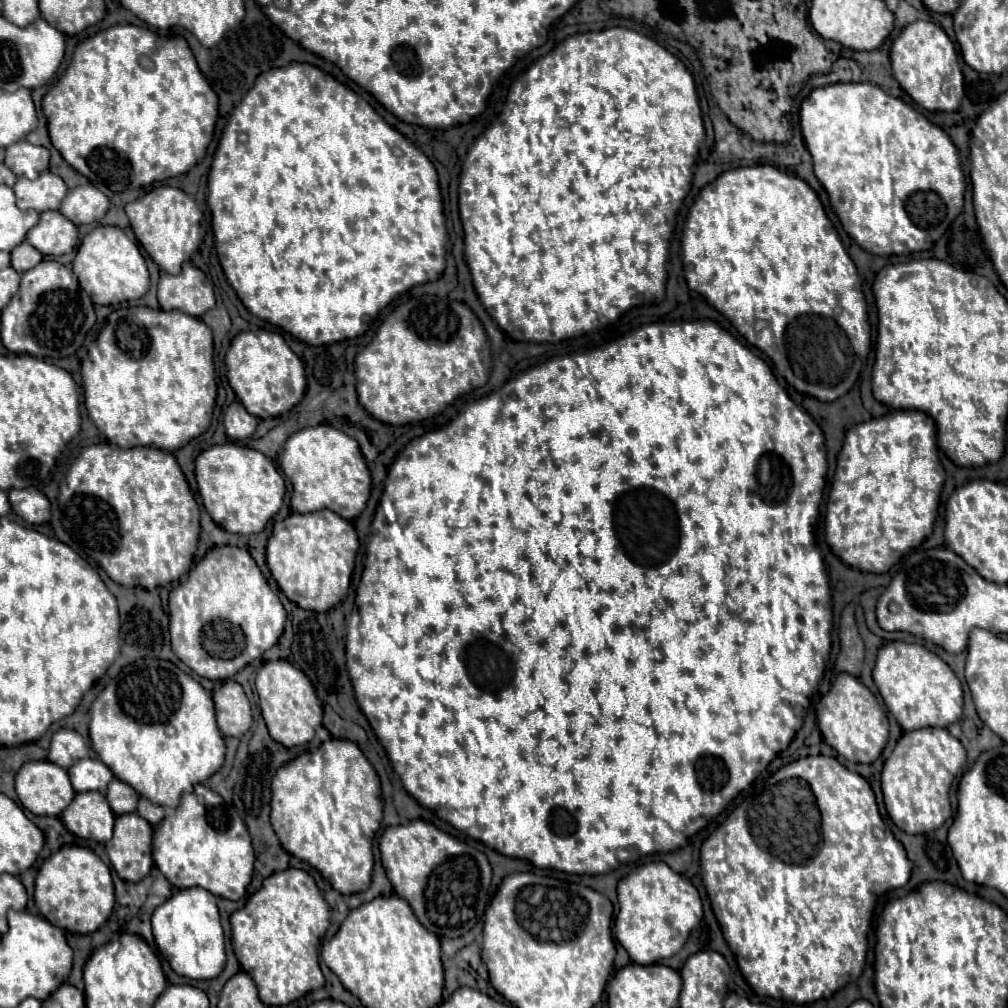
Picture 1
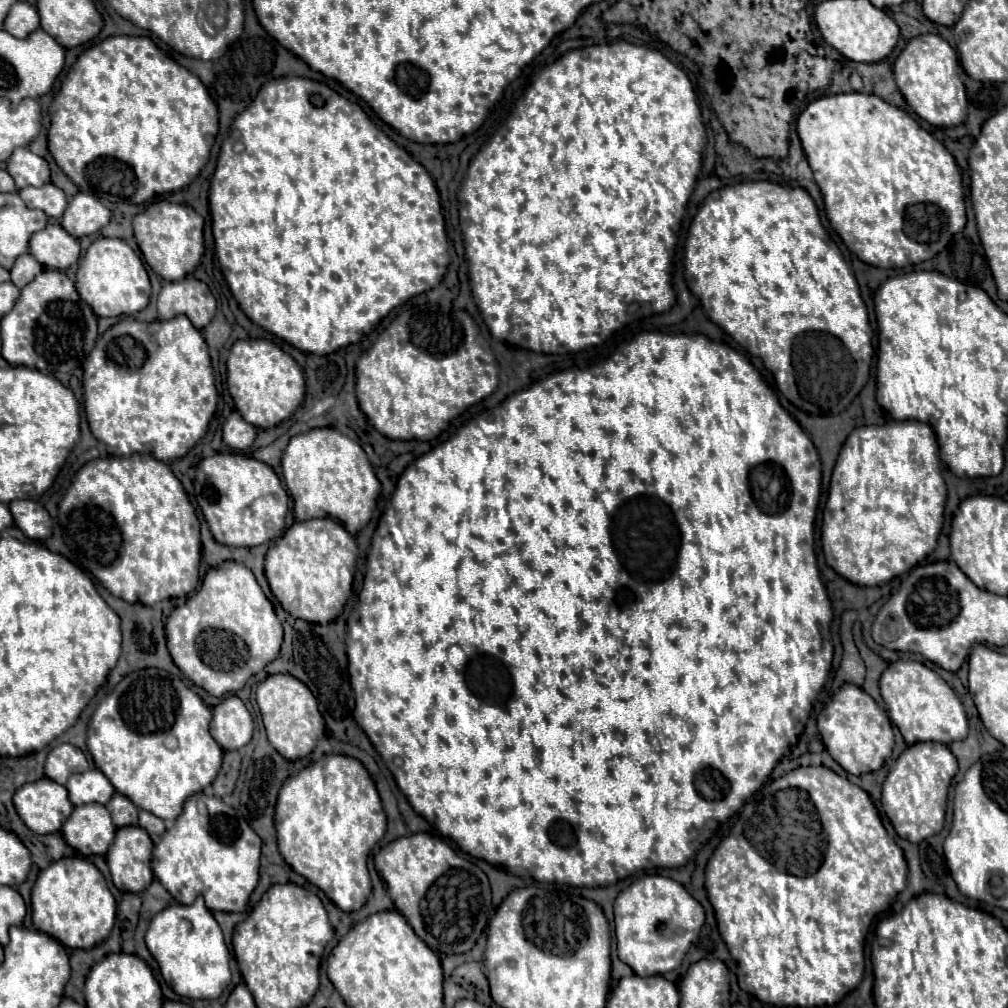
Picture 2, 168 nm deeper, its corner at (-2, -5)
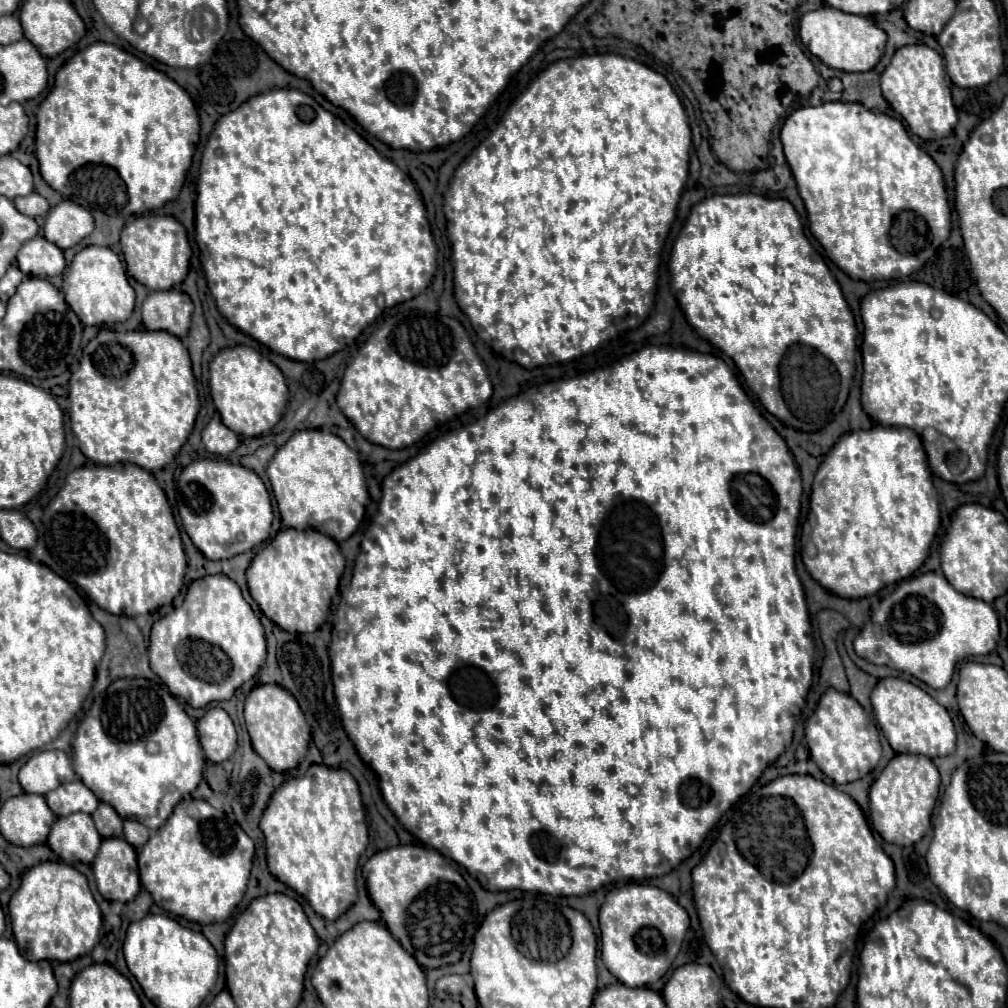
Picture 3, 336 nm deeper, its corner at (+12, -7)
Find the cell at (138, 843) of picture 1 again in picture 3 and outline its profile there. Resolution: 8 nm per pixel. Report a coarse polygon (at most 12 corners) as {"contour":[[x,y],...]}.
{"contour":[[104,838],[92,870],[106,900],[140,890],[136,850]]}

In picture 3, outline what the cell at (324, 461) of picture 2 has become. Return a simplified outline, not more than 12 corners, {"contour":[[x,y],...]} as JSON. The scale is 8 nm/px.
{"contour":[[300,430],[268,464],[282,526],[342,542],[368,488],[346,442]]}

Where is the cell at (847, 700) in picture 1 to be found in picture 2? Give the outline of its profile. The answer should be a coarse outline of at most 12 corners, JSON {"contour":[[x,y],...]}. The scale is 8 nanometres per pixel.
{"contour":[[844,684],[818,716],[828,754],[850,774],[892,754],[886,712]]}

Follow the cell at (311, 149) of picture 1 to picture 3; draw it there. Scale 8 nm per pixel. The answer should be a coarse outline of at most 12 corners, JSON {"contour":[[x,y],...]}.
{"contour":[[296,88],[208,136],[222,316],[302,362],[418,296],[412,180]]}

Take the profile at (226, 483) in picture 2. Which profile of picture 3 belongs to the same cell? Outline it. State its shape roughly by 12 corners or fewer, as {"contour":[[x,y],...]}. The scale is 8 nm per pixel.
{"contour":[[194,460],[178,514],[210,560],[270,536],[272,500],[256,472]]}

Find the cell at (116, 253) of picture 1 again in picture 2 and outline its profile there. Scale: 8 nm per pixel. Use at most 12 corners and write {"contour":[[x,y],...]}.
{"contour":[[120,238],[90,244],[76,290],[98,318],[148,306],[150,280]]}

